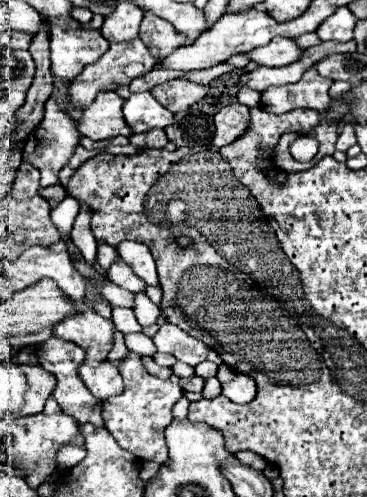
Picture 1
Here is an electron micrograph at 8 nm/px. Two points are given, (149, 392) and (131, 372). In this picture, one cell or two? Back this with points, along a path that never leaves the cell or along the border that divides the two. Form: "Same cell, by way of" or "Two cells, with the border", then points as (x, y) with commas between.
Same cell, by way of (147, 397)

